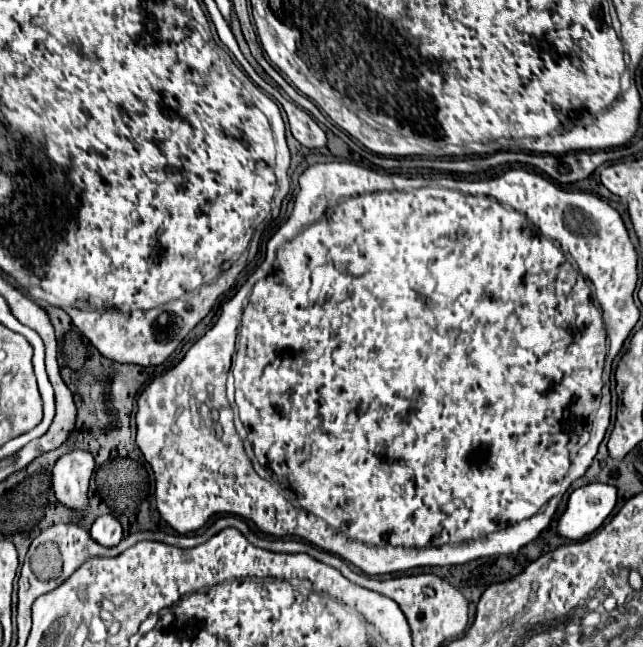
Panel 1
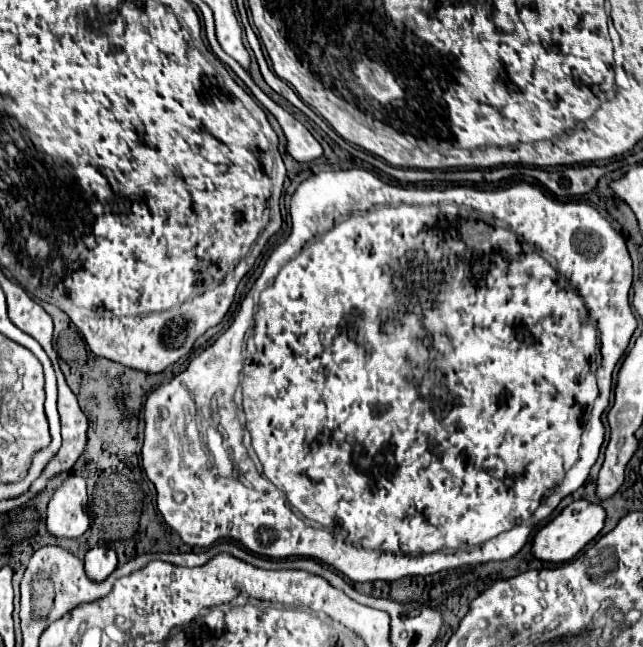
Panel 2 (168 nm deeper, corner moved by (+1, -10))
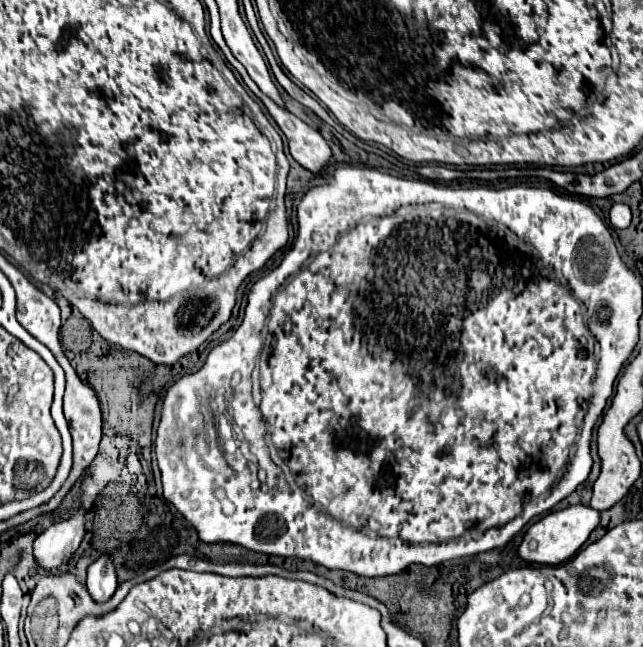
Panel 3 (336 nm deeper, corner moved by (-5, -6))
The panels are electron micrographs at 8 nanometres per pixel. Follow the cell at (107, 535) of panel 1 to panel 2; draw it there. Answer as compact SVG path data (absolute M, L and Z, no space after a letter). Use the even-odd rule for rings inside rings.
M103 545L103 547L93 547L87 555L85 555L85 575L95 581L101 583L105 581L117 567L117 555L111 547Z

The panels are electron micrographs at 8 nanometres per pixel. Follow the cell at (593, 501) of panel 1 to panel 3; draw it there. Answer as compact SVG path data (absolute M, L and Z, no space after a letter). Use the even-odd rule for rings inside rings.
M583 503L571 505L563 511L549 513L547 517L539 519L537 523L533 523L527 529L523 543L519 545L519 555L525 561L535 561L535 563L545 563L545 565L561 565L563 561L571 559L583 547L583 543L589 539L589 535L599 527L599 521L601 521L601 513L589 505L583 505ZM531 541L537 543L535 549L529 547Z

